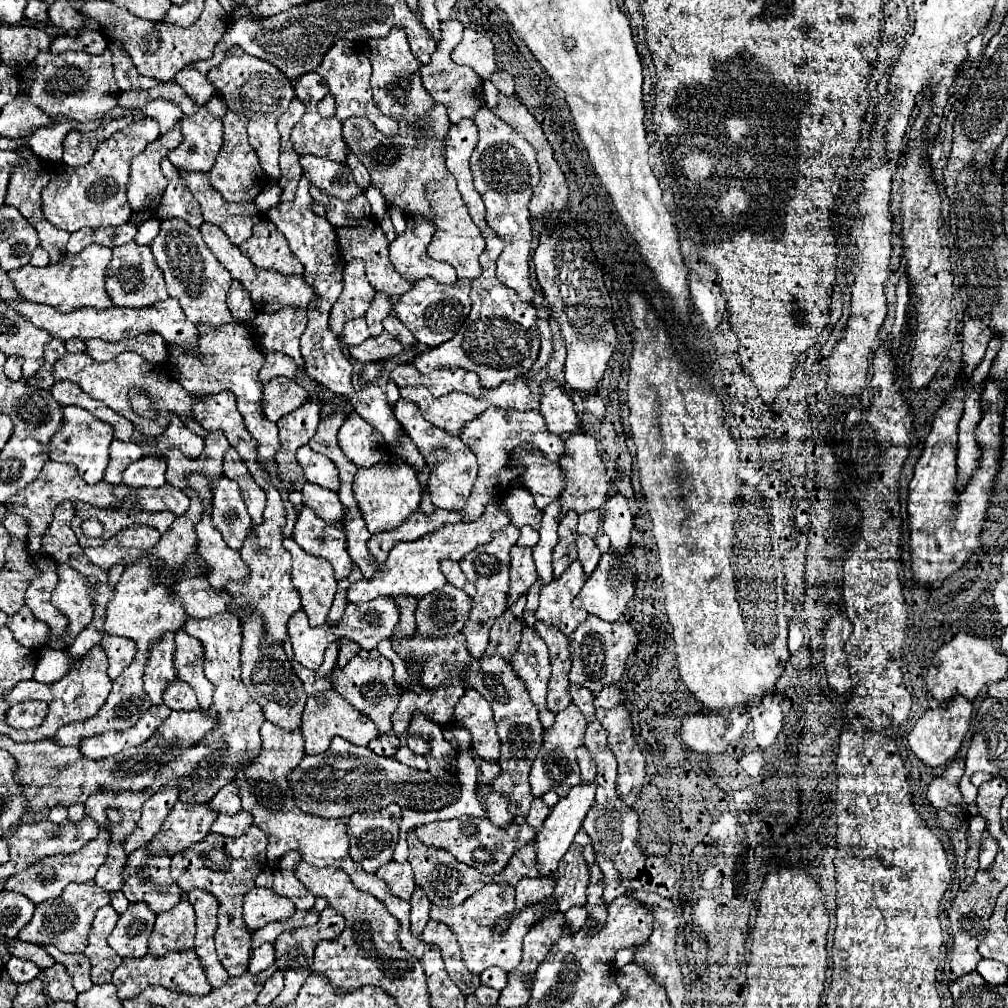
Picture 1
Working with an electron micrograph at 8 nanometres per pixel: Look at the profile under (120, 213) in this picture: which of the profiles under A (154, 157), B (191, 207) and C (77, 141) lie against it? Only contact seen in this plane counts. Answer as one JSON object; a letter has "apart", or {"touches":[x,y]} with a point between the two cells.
{"A":{"touches":[129,171]},"B":"apart","C":{"touches":[85,163]}}

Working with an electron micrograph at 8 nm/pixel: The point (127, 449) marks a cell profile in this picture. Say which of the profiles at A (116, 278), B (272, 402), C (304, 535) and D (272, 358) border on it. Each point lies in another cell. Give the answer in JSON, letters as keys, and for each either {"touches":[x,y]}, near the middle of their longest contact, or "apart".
{"A":"apart","B":"apart","C":"apart","D":"apart"}

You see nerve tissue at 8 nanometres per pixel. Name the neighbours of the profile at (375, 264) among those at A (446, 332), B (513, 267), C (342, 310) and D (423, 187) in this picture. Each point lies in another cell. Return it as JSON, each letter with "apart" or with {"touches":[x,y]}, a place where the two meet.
{"A":{"touches":[404,292]},"B":"apart","C":{"touches":[364,271]},"D":"apart"}

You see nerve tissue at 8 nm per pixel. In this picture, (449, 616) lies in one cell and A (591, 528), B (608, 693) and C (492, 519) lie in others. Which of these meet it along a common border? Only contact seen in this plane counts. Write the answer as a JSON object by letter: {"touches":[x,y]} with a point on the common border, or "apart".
{"A":"apart","B":"apart","C":{"touches":[433,590]}}

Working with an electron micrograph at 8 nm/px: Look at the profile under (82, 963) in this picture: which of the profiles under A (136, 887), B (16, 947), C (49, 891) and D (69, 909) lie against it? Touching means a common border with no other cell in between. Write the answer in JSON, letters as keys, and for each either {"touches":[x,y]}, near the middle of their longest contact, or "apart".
{"A":"apart","B":{"touches":[49,954]},"C":"apart","D":{"touches":[61,950]}}

